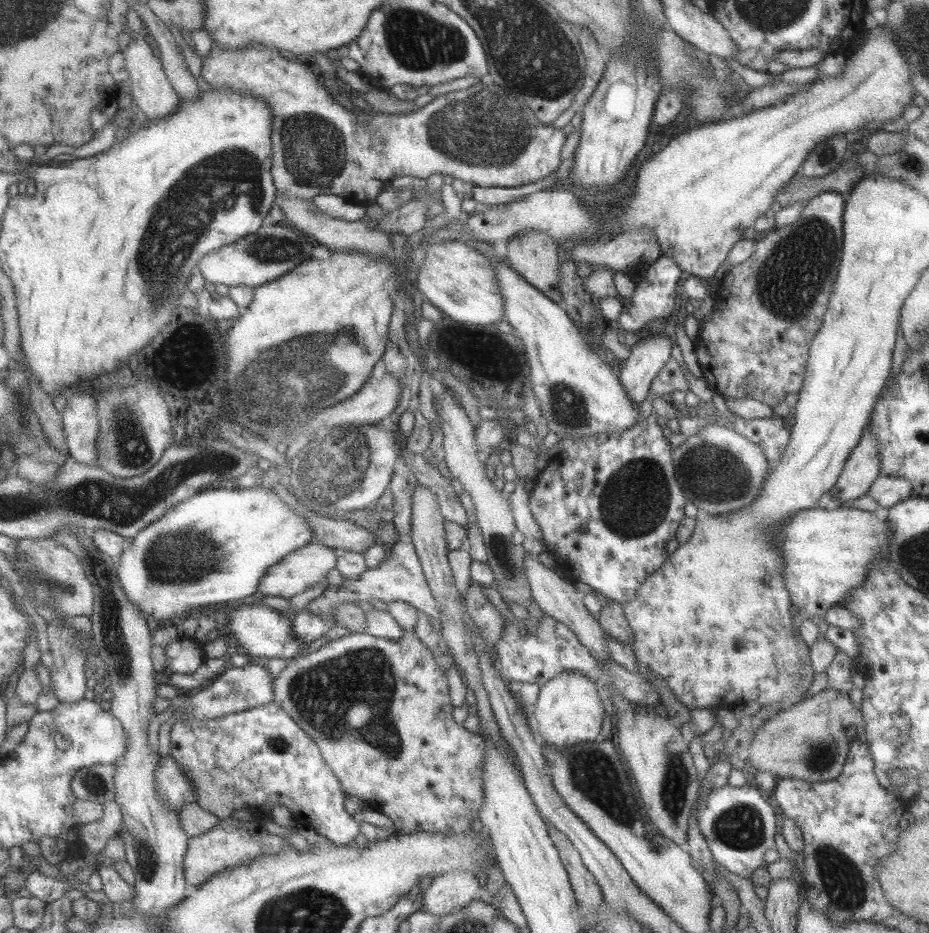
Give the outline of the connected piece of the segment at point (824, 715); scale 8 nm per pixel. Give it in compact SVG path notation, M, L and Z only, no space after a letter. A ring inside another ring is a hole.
M825 687L770 716L752 734L744 758L757 771L773 773L778 778L828 781L842 771L850 742L853 739L863 740L863 734L861 709L851 702L847 693Z

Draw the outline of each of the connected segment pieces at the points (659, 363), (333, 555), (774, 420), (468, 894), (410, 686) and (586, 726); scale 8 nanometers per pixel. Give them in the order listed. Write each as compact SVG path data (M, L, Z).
M662 333L651 334L641 338L633 346L630 346L629 356L619 370L619 380L625 389L625 394L629 396L631 402L638 406L646 398L652 378L659 372L659 369L670 359L672 342L667 335Z
M322 543L310 544L305 548L287 555L284 559L273 565L266 576L262 578L258 586L258 591L264 596L281 596L285 599L303 592L305 588L315 586L317 582L325 580L329 570L336 568L338 561L338 550L333 550Z
M736 415L733 418L730 427L734 432L759 446L769 467L775 467L789 443L789 429L785 428L782 418L771 416L749 420Z
M453 872L433 877L429 888L423 892L422 909L435 916L451 914L471 903L478 891L478 878L469 873Z
M413 630L404 631L401 640L379 638L375 635L360 632L347 633L342 637L329 641L318 650L307 655L295 657L290 660L283 671L275 678L275 702L279 703L299 723L311 738L321 747L327 764L332 768L339 780L342 781L343 790L348 796L355 796L366 802L367 806L384 813L394 824L399 833L407 834L415 831L459 833L468 831L469 824L474 818L478 818L478 810L483 802L482 768L486 753L486 742L483 736L477 732L469 732L455 724L451 718L451 708L448 695L448 683L443 674L437 670L436 662L432 654L427 650Z
M565 671L553 675L545 684L540 685L538 701L529 715L536 738L550 747L560 749L579 741L595 741L600 738L603 697L592 680L585 678L579 671Z

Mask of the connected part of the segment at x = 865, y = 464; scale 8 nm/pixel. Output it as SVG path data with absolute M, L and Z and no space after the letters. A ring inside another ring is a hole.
M865 426L857 446L845 460L837 483L834 484L833 497L838 500L855 500L868 492L871 483L879 474L879 454L875 436Z

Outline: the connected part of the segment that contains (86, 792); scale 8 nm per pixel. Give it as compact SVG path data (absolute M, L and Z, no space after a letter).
M95 764L83 767L75 774L72 782L72 793L77 798L107 804L116 798L117 765Z

